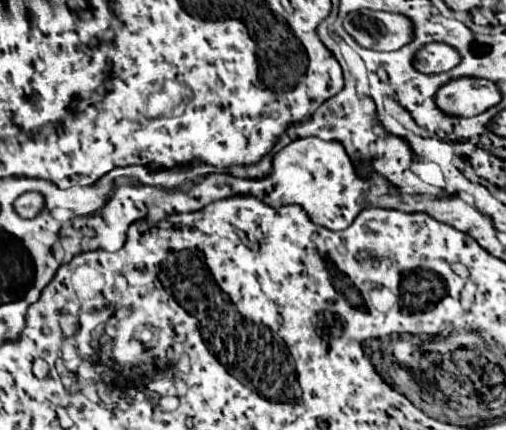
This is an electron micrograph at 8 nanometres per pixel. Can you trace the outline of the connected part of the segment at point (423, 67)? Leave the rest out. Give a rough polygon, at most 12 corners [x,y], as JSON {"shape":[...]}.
{"shape":[[428,43],[416,53],[420,73],[446,73],[458,63],[456,49]]}

